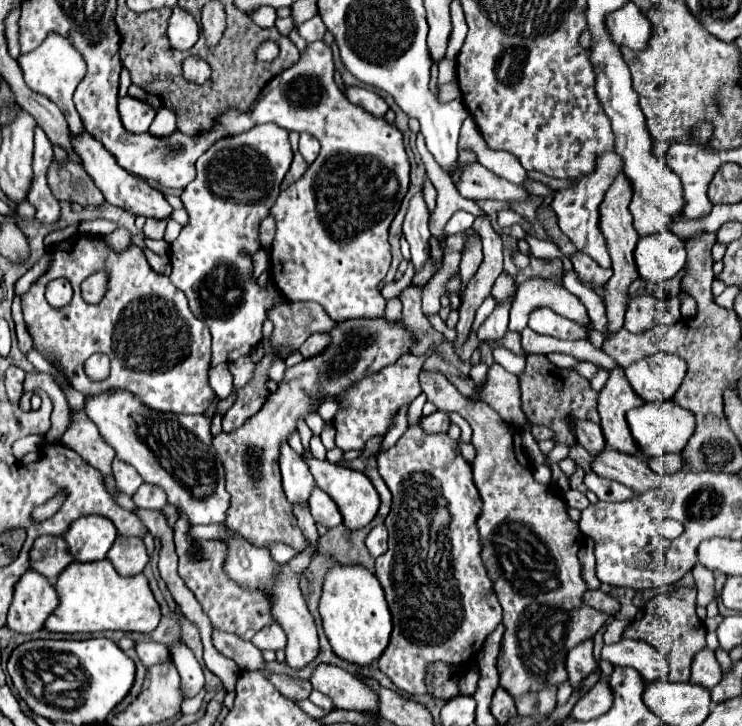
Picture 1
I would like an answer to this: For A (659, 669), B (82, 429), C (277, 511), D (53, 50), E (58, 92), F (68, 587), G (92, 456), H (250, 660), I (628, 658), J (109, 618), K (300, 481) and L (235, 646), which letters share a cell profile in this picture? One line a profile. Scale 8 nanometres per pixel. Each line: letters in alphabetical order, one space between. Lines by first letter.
A I
B G
C
D E
F J
H L
K

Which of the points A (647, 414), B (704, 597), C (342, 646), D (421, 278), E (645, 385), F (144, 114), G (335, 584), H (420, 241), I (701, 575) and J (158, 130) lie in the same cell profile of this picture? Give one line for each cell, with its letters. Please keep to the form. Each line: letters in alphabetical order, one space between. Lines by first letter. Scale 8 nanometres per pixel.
A
B I
C G
D
E
F
H
J

